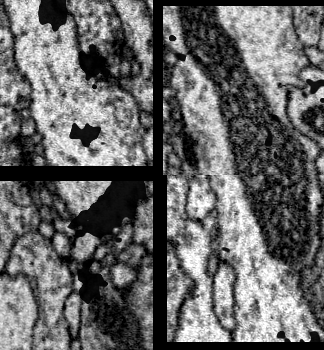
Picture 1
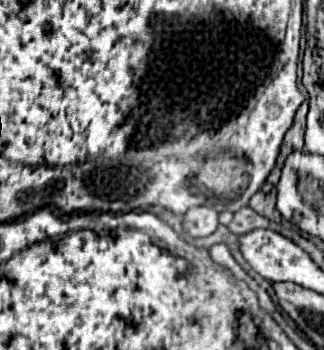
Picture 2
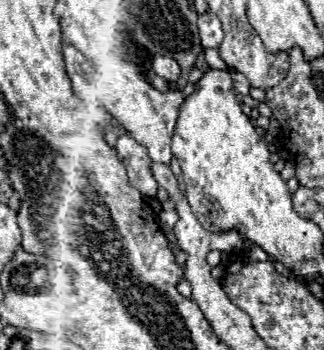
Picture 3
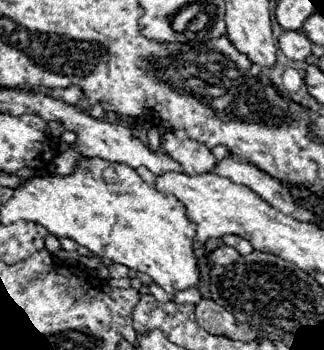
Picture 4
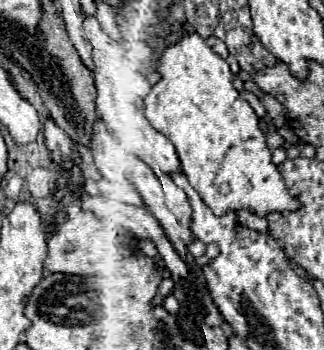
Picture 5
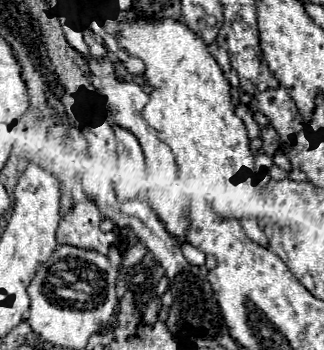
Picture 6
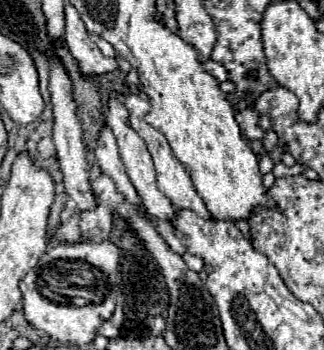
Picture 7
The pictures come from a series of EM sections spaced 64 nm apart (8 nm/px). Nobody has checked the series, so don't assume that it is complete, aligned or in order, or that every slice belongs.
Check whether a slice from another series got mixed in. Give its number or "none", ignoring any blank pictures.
2

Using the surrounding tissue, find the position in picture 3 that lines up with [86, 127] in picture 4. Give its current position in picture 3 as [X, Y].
[193, 256]

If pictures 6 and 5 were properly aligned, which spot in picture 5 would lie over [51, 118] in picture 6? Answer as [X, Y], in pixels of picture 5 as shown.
[67, 144]

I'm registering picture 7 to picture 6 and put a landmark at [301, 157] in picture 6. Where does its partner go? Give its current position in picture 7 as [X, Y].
[303, 153]

